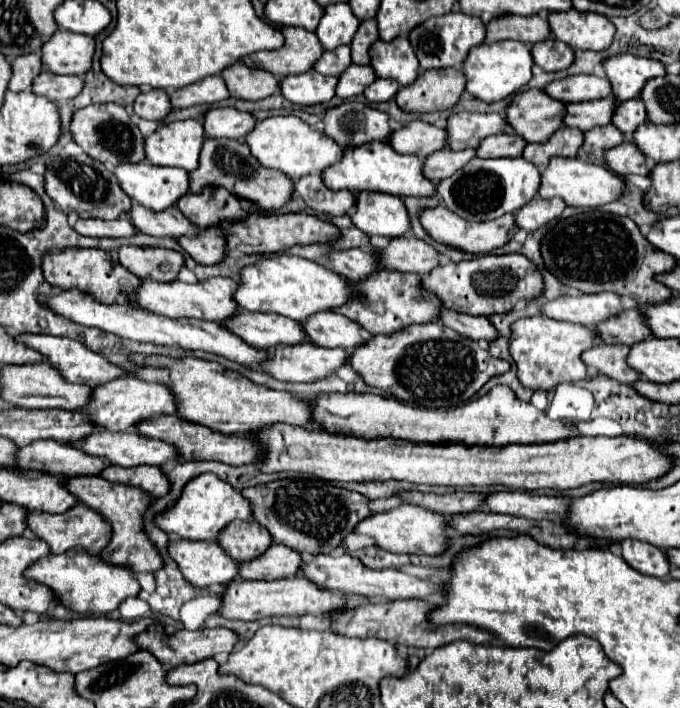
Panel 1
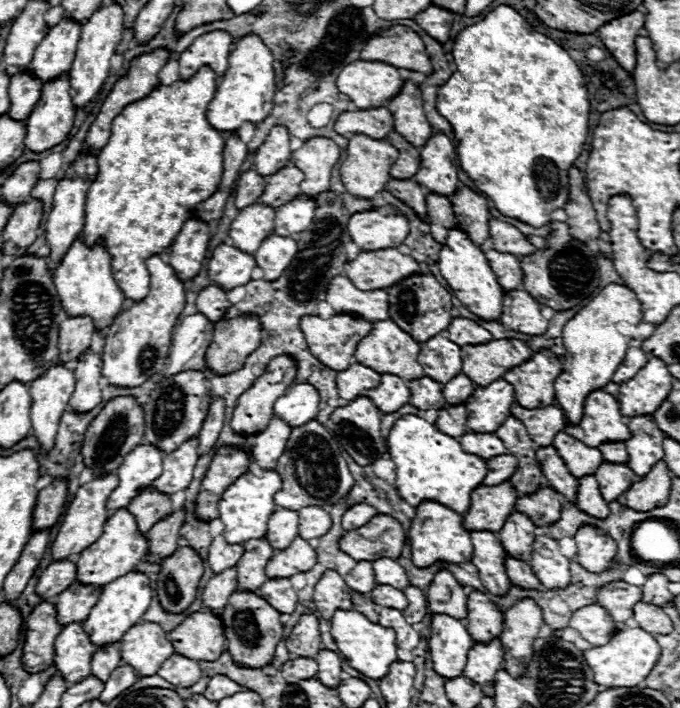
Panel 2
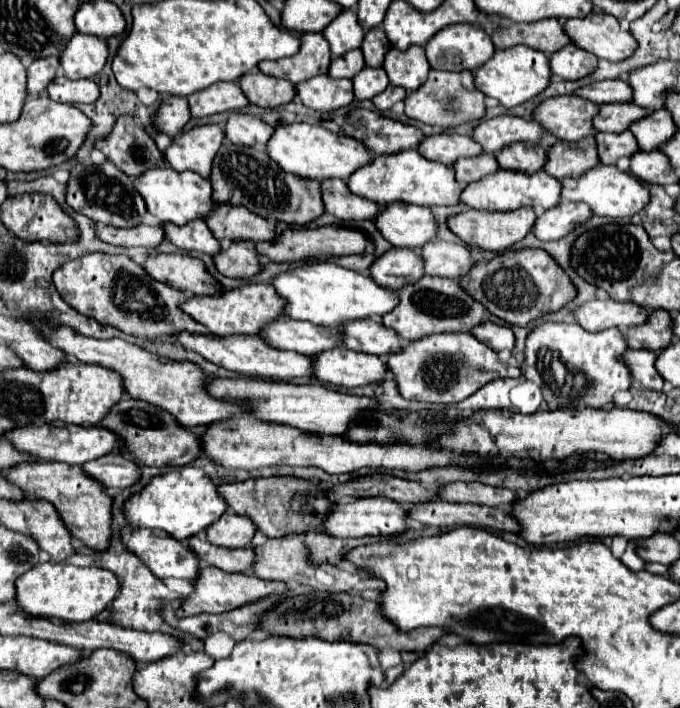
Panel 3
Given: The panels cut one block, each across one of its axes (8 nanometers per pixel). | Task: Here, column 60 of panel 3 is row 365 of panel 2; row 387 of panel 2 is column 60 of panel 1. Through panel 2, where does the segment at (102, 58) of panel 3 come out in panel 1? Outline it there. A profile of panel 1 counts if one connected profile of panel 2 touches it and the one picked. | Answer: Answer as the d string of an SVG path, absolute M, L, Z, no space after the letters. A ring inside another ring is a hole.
M58 30L46 46L42 46L42 62L46 70L54 74L84 76L90 70L96 52L92 36L74 34L70 30Z

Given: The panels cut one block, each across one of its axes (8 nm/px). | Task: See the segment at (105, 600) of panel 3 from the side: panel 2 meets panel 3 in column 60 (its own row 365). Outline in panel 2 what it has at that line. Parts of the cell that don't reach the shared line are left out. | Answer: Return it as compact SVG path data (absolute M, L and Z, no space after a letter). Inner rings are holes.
M608 284L604 290L598 292L598 296L582 308L570 322L566 322L562 330L564 340L564 370L562 376L554 382L556 392L556 404L562 408L568 424L580 424L584 416L584 402L586 396L594 390L604 388L610 384L610 376L614 376L618 364L622 364L624 354L630 346L630 336L624 336L618 332L616 324L628 322L628 324L640 324L642 322L642 310L636 294L622 286L622 284Z

